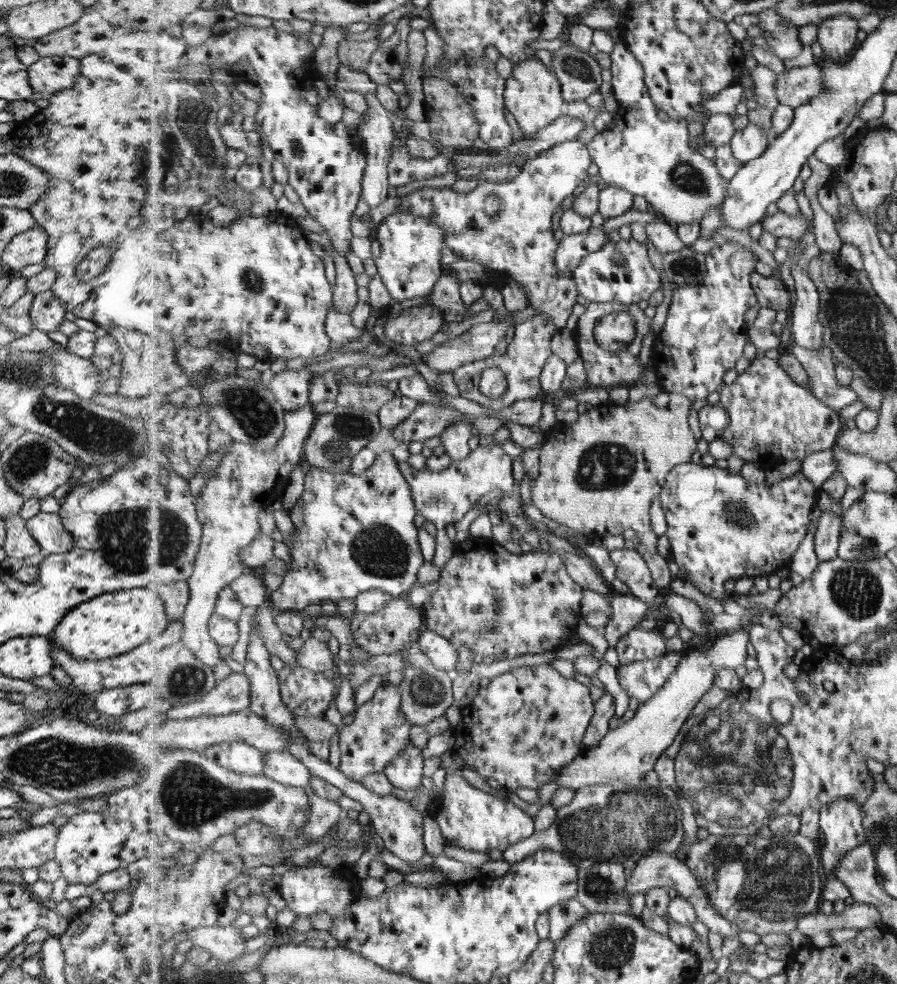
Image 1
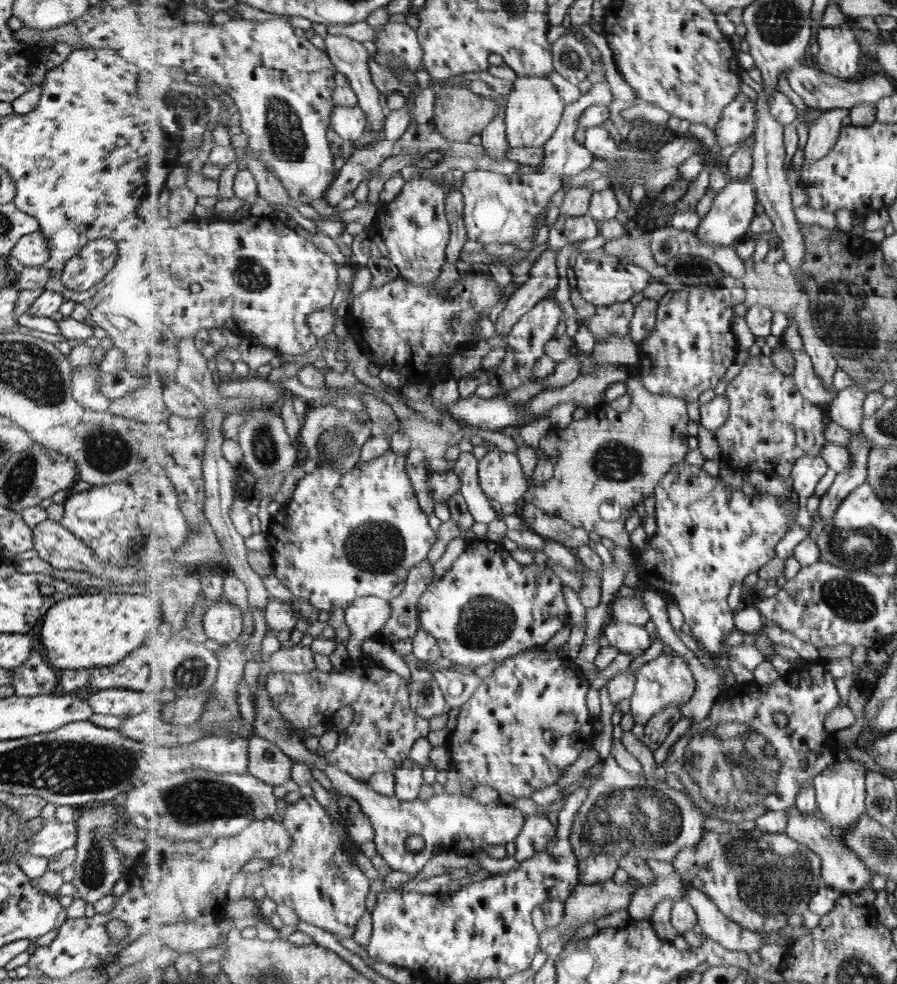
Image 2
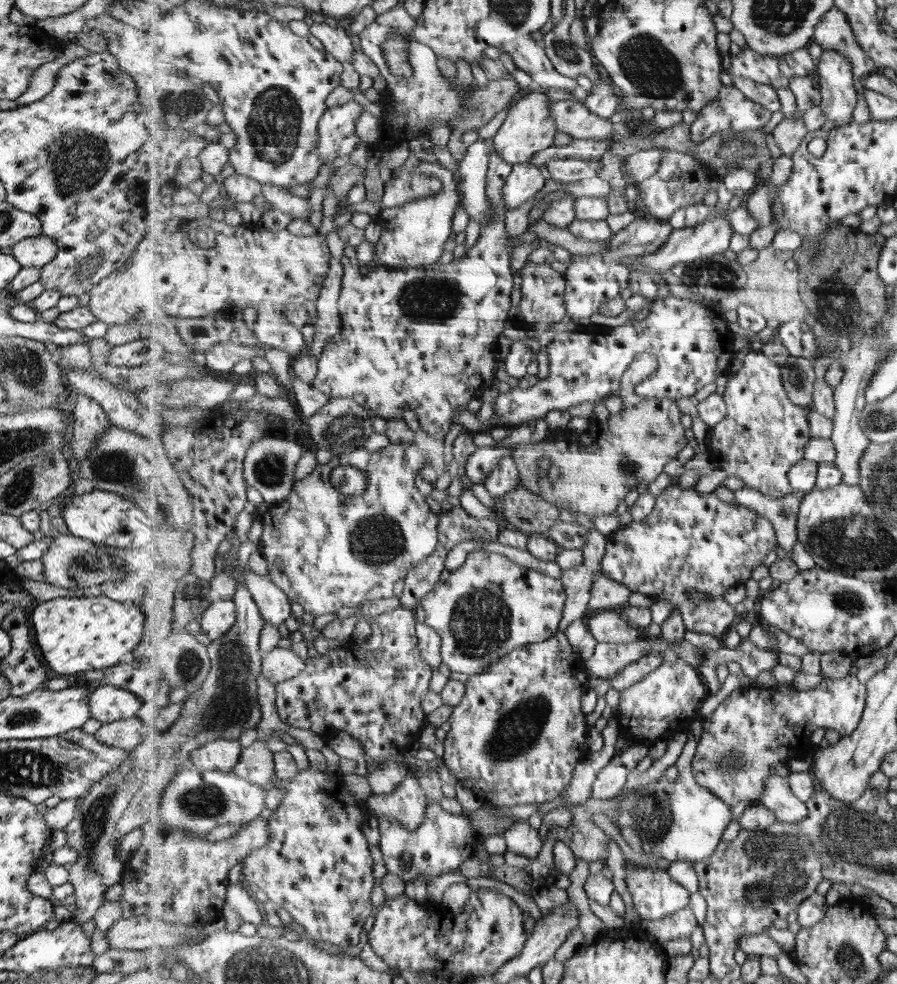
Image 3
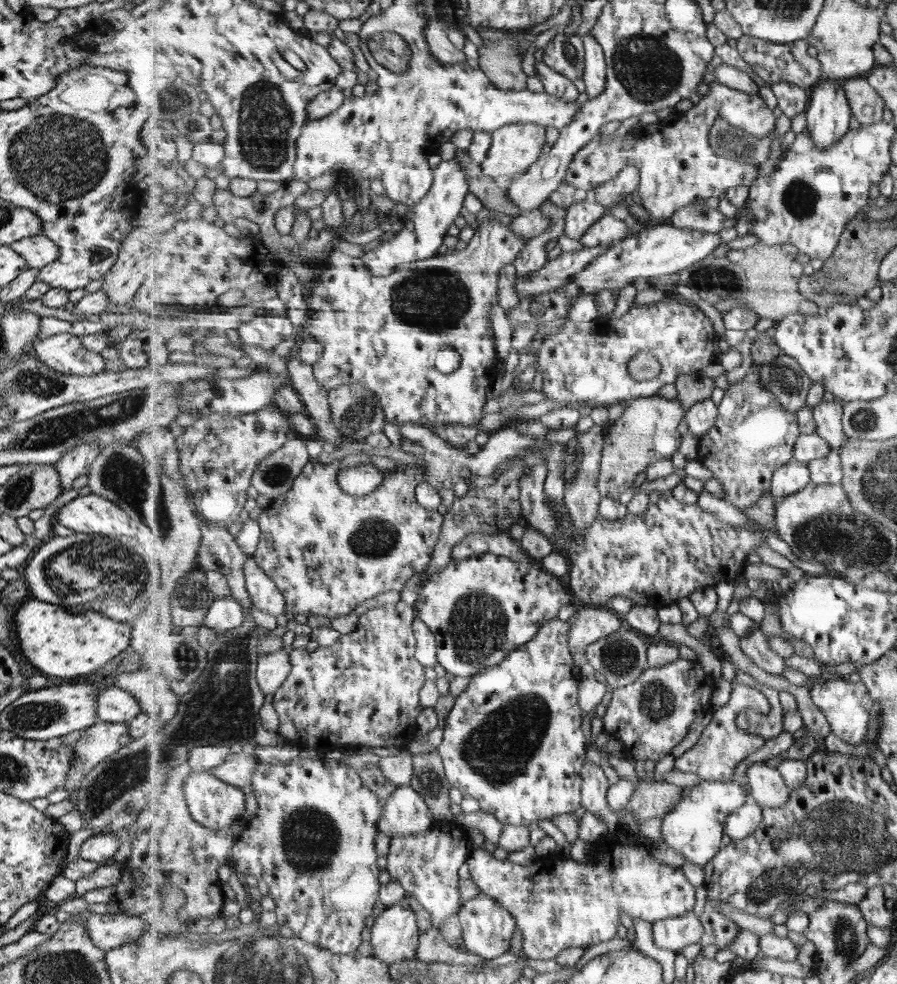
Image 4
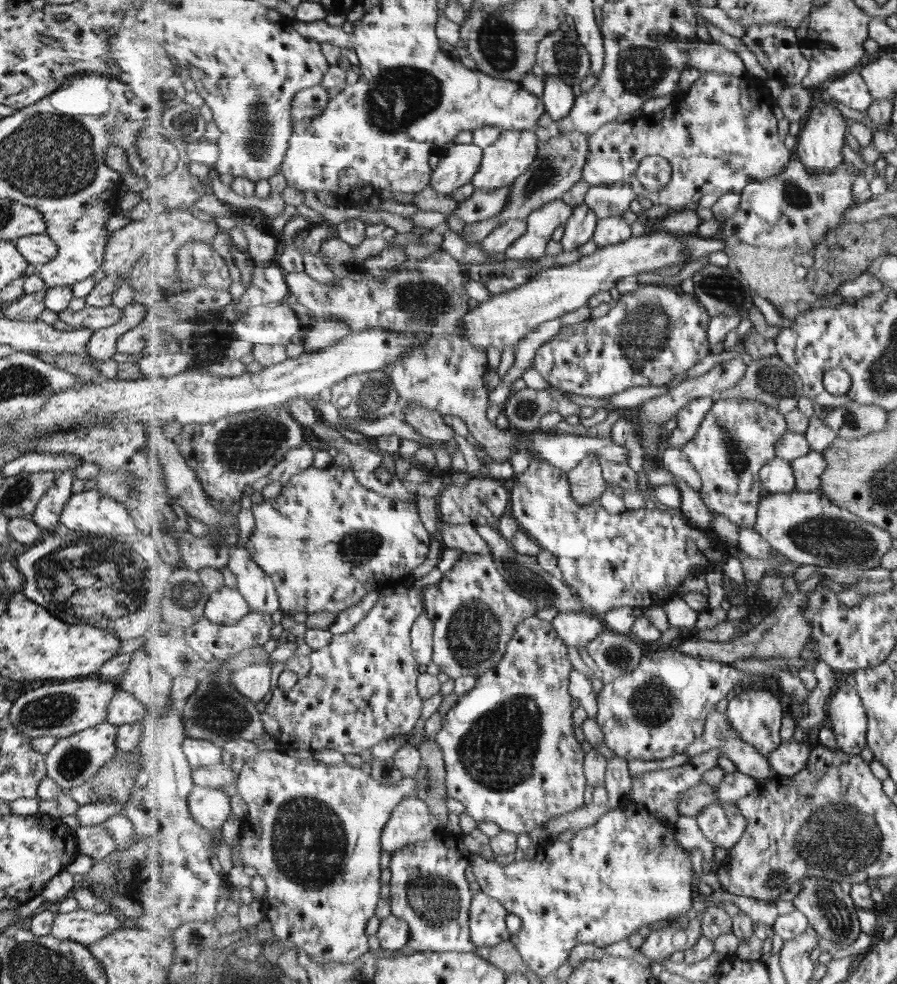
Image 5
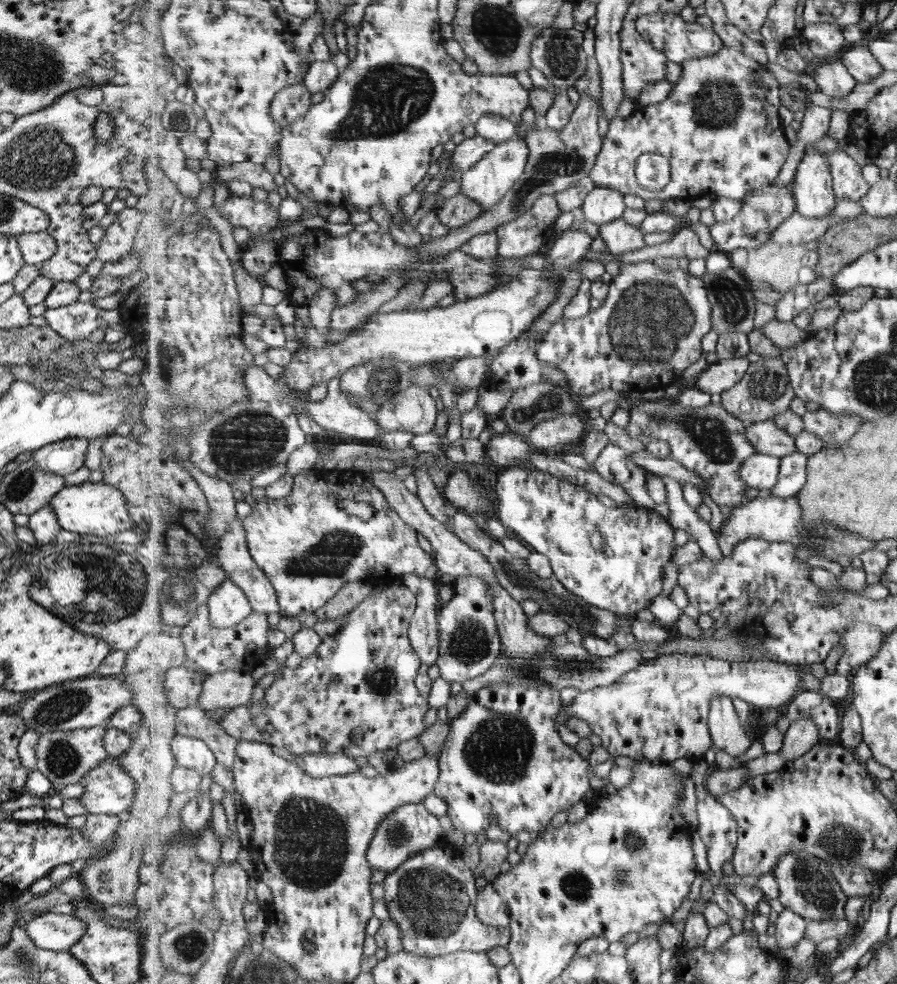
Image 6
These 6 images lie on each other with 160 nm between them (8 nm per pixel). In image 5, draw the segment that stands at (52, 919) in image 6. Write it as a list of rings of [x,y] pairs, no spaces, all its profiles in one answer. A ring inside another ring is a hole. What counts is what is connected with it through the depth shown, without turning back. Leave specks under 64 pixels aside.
[[[77,908],[55,913],[47,935],[87,946],[119,927],[125,927],[125,924],[128,922],[111,912],[99,913]]]

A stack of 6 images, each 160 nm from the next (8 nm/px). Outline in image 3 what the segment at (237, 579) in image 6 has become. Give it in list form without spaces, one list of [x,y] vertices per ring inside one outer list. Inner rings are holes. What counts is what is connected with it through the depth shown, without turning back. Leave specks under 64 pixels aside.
[[[249,571],[244,578],[266,622],[281,626],[292,617],[290,598],[268,575],[260,576]]]

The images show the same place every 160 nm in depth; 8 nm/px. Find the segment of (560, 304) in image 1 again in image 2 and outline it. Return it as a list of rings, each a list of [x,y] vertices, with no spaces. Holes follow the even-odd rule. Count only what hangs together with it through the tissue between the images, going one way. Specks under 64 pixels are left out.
[[[605,82],[595,83],[577,102],[566,105],[564,117],[556,133],[543,146],[546,154],[544,164],[537,173],[505,175],[489,170],[473,169],[463,175],[461,184],[464,196],[464,221],[471,240],[484,244],[512,242],[517,245],[520,257],[533,248],[533,226],[541,220],[551,196],[563,188],[563,176],[575,176],[593,164],[593,154],[573,138],[580,128],[580,118],[587,107],[608,105],[613,102],[612,88]]]

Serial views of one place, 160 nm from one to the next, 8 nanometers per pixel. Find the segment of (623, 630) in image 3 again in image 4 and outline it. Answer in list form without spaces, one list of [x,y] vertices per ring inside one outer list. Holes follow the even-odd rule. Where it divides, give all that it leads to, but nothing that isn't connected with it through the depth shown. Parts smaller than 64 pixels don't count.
[[[597,606],[579,609],[568,623],[572,626],[569,646],[576,666],[584,676],[595,674],[593,666],[587,660],[589,645],[626,627],[622,615]]]

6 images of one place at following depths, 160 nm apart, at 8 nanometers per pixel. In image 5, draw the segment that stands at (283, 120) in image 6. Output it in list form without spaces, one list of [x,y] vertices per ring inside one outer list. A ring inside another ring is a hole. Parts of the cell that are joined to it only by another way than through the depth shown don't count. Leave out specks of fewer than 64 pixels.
[[[322,84],[300,90],[292,100],[292,119],[297,123],[323,114],[331,99]]]

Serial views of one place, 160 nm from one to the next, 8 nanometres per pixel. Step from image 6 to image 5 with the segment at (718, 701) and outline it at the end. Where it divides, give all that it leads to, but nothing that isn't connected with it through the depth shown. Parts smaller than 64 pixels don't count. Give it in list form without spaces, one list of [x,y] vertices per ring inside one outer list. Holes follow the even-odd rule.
[[[713,711],[706,721],[703,737],[683,754],[691,758],[713,749],[723,749],[736,769],[747,776],[753,776],[757,784],[768,783],[775,776],[771,774],[771,762],[751,744],[741,740],[726,712]]]

